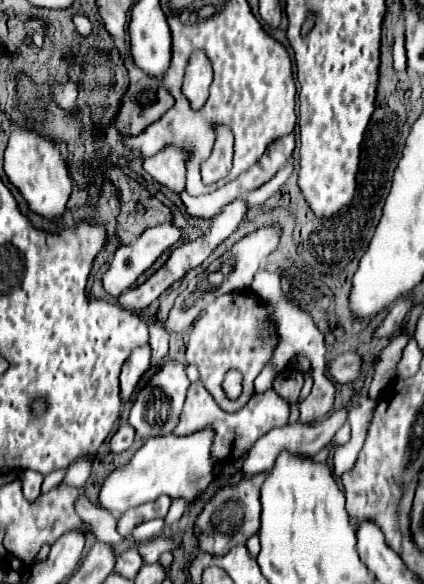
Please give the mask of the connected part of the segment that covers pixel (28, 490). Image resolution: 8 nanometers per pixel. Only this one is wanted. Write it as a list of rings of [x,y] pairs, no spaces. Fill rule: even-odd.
[[[26,470],[18,476],[22,482],[23,495],[29,502],[35,502],[44,480],[44,476],[32,470]]]

